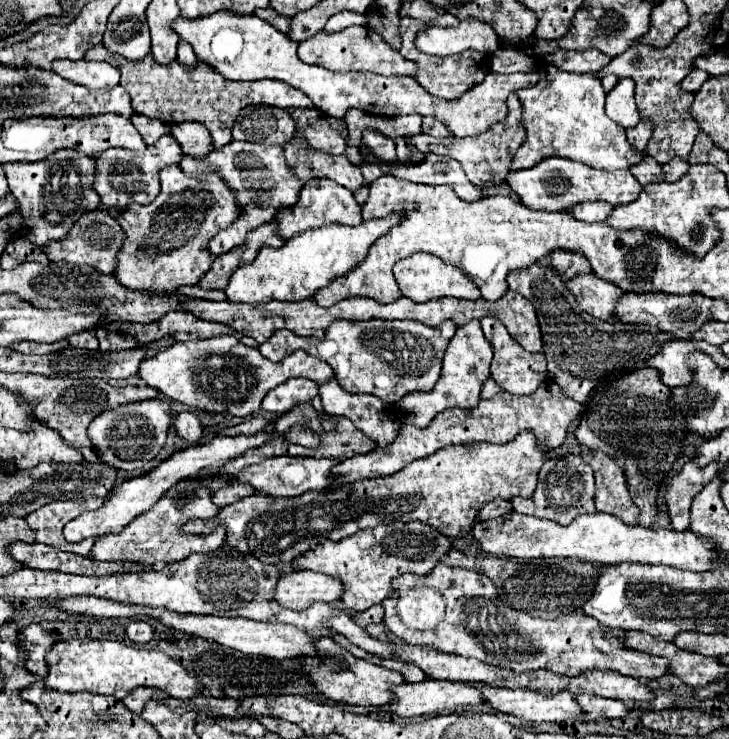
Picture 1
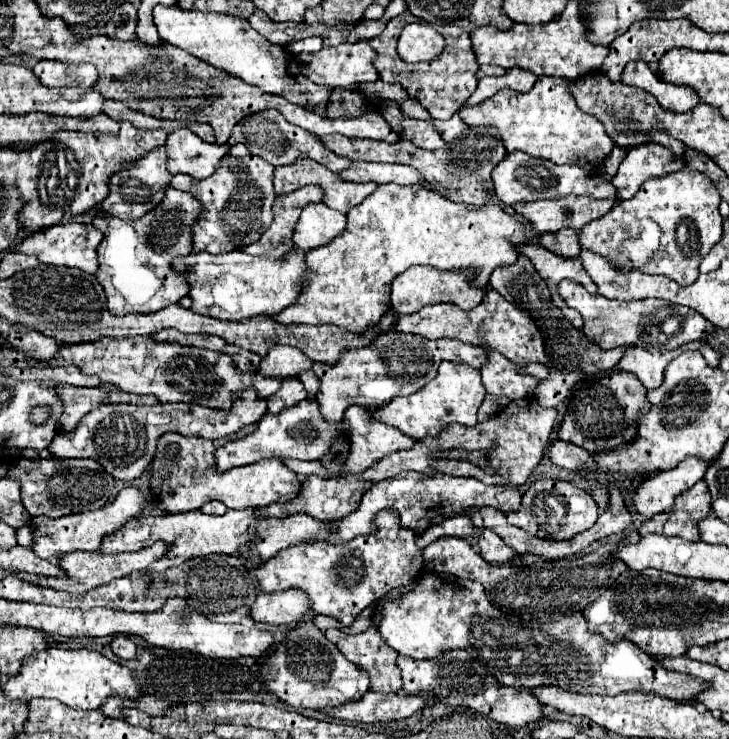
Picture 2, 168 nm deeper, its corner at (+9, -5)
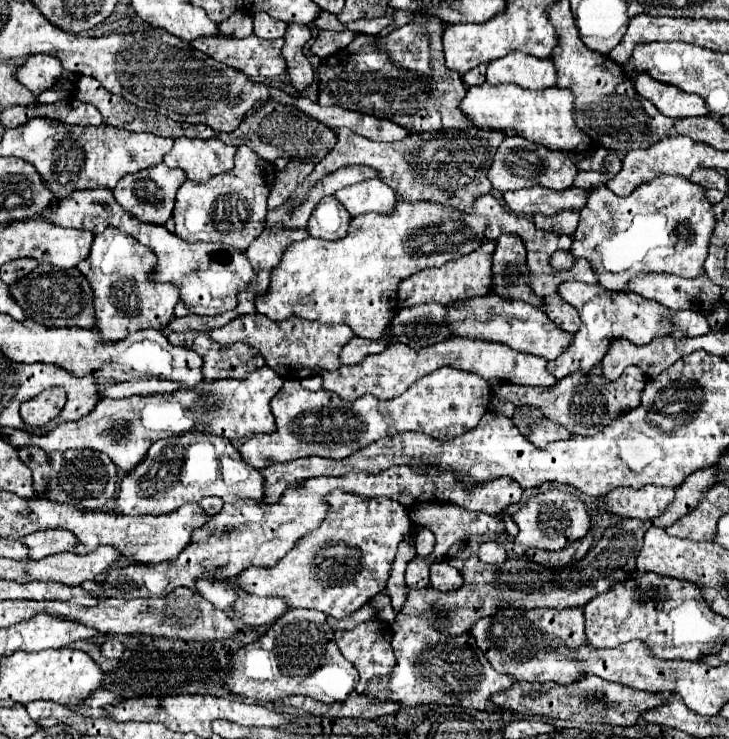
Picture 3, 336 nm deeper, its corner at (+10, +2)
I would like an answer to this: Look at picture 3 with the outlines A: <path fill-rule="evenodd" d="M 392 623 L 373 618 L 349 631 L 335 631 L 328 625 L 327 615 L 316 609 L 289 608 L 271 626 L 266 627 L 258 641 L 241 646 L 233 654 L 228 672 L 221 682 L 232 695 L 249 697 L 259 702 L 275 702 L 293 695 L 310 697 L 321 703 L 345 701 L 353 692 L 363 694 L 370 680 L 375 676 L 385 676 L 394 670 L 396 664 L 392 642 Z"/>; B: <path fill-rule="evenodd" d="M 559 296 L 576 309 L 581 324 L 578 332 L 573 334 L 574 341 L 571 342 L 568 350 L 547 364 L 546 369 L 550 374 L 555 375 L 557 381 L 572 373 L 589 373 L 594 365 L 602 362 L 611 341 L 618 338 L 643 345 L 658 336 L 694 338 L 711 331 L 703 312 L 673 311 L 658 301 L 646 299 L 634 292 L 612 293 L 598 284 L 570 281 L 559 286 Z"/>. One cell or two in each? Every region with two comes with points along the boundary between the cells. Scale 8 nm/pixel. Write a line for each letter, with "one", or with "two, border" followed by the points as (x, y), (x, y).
A: two, border (335, 631), (333, 638), (337, 648), (357, 672), (358, 680), (355, 691)
B: one

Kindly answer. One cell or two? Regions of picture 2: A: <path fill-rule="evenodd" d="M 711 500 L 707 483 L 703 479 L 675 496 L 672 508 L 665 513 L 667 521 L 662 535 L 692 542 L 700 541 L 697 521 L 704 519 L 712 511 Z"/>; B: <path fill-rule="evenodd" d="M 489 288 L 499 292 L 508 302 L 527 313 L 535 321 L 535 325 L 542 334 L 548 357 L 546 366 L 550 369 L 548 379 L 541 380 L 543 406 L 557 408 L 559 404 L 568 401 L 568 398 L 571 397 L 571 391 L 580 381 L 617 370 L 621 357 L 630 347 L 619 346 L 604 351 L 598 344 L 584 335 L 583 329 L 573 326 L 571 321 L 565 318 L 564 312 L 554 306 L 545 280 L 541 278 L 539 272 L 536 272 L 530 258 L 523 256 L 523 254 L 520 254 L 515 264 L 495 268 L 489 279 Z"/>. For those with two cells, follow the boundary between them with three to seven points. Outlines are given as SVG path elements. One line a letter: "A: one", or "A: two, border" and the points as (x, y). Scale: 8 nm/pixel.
A: one
B: one

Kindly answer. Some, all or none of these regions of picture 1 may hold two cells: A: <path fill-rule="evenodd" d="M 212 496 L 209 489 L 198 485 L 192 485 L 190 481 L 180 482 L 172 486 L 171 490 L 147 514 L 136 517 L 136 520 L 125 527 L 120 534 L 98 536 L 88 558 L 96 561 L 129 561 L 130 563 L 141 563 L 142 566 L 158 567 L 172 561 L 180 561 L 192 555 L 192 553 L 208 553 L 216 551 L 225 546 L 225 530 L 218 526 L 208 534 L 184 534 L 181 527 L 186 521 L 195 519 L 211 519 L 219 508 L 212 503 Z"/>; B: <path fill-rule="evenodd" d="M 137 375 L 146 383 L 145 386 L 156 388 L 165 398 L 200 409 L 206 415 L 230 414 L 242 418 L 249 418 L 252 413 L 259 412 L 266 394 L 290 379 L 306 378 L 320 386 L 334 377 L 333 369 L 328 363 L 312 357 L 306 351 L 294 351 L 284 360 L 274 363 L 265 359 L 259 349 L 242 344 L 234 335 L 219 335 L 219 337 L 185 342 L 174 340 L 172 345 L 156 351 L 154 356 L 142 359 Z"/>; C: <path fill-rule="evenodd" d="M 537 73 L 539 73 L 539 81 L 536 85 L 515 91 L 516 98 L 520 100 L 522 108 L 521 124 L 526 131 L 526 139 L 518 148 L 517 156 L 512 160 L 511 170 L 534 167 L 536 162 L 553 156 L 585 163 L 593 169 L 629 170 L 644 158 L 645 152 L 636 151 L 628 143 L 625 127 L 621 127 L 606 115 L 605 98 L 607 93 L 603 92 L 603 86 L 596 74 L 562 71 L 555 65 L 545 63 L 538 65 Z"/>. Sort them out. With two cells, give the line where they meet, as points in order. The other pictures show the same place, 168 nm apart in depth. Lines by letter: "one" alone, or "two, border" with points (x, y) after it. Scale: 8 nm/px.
A: one
B: one
C: one

